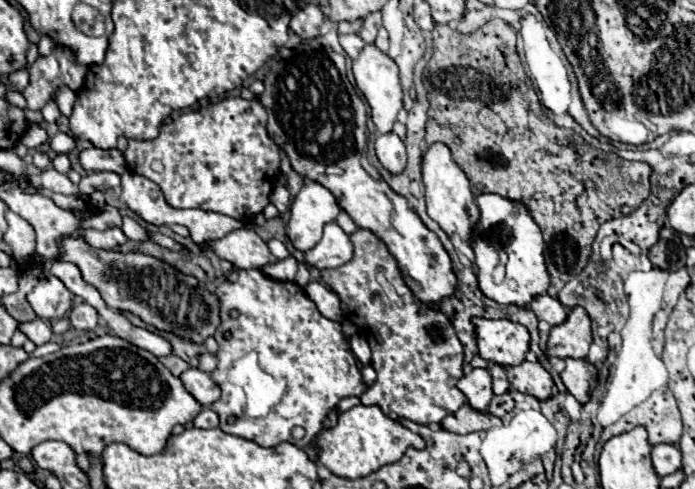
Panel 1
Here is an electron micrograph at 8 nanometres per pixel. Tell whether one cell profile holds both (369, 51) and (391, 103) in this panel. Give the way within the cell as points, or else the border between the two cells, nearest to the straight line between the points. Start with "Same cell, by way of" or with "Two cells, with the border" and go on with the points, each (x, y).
Same cell, by way of (388, 103)

